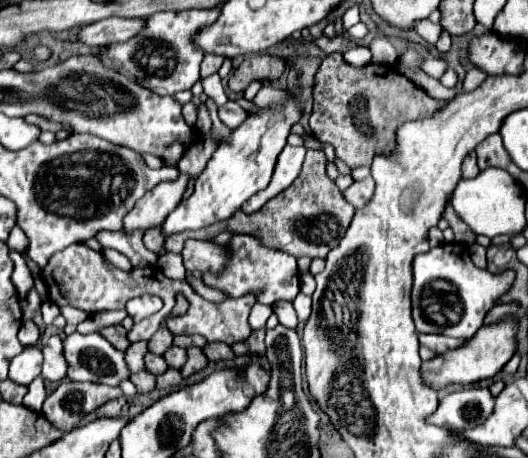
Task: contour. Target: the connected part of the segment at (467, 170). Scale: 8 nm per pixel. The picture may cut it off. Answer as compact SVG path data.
M472 152L464 162L462 162L462 178L474 178L478 174L478 164L476 164L476 154Z

